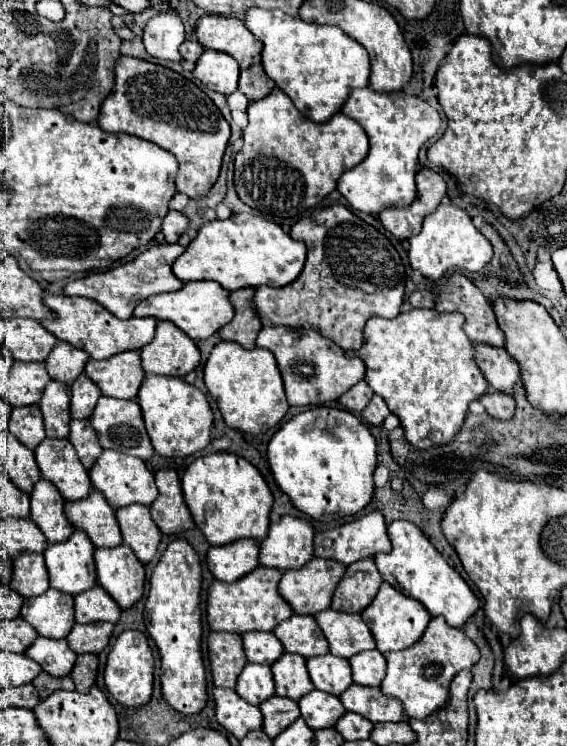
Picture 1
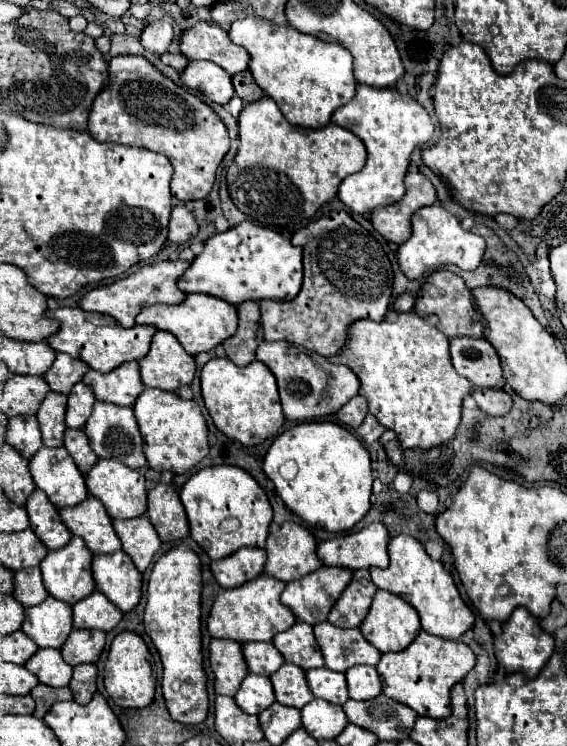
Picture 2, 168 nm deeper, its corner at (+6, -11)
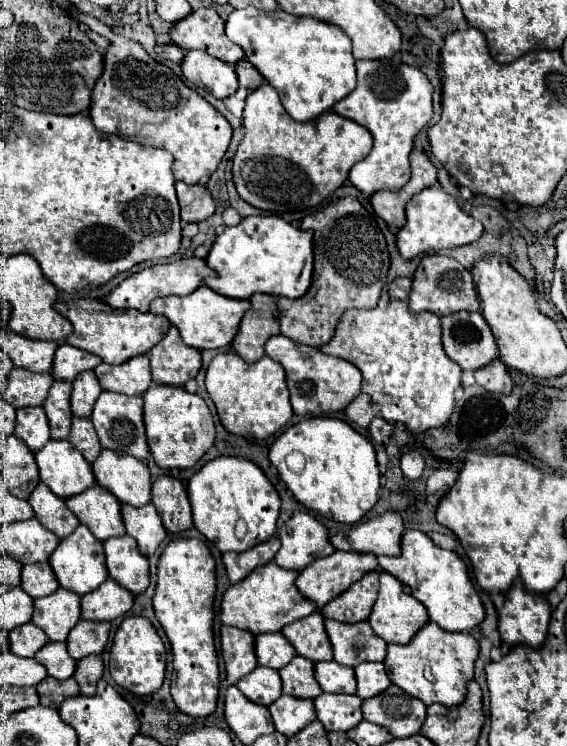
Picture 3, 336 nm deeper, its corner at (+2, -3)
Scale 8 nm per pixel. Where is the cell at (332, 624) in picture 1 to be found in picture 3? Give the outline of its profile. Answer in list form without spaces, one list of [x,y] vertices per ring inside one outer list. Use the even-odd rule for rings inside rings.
[[[325,619],[325,629],[327,629],[327,635],[329,635],[331,647],[333,647],[333,657],[339,665],[357,667],[363,661],[383,661],[385,659],[387,643],[379,635],[373,633],[373,629],[369,627],[367,621],[349,625],[349,623],[339,623],[339,621],[333,621],[333,619]]]

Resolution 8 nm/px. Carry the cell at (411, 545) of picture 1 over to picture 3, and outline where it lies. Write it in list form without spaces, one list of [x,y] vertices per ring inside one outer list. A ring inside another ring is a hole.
[[[405,531],[401,539],[399,557],[377,557],[381,571],[399,579],[411,591],[417,589],[415,599],[421,601],[429,613],[429,621],[435,621],[445,631],[471,631],[485,619],[485,609],[477,591],[471,585],[467,565],[453,553],[437,547],[429,535],[421,531]]]

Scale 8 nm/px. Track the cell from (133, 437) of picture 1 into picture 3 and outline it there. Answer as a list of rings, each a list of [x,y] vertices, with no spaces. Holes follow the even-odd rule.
[[[103,391],[95,403],[91,421],[99,435],[101,447],[117,451],[117,453],[133,455],[141,461],[149,459],[151,453],[149,453],[149,447],[145,441],[145,425],[143,425],[143,397],[131,397],[131,395]]]

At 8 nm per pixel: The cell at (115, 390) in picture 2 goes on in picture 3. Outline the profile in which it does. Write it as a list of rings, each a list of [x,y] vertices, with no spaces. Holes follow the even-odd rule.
[[[137,355],[121,365],[101,363],[93,371],[101,387],[113,393],[143,395],[151,385],[151,371],[149,371],[147,355]]]

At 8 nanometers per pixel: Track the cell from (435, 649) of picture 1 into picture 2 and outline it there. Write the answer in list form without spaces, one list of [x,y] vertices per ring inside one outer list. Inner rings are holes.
[[[421,631],[415,641],[399,653],[383,653],[377,673],[383,681],[383,693],[419,715],[447,717],[451,715],[451,689],[475,667],[473,651],[461,641],[449,641]]]

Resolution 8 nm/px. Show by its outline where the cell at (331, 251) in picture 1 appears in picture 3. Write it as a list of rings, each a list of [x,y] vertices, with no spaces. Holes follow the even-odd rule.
[[[355,197],[339,199],[333,205],[305,217],[303,221],[315,221],[313,229],[313,281],[309,291],[299,299],[277,297],[281,335],[309,347],[323,347],[335,335],[337,323],[345,309],[361,307],[373,309],[379,303],[379,295],[385,287],[389,271],[389,251],[381,229],[373,215]]]

